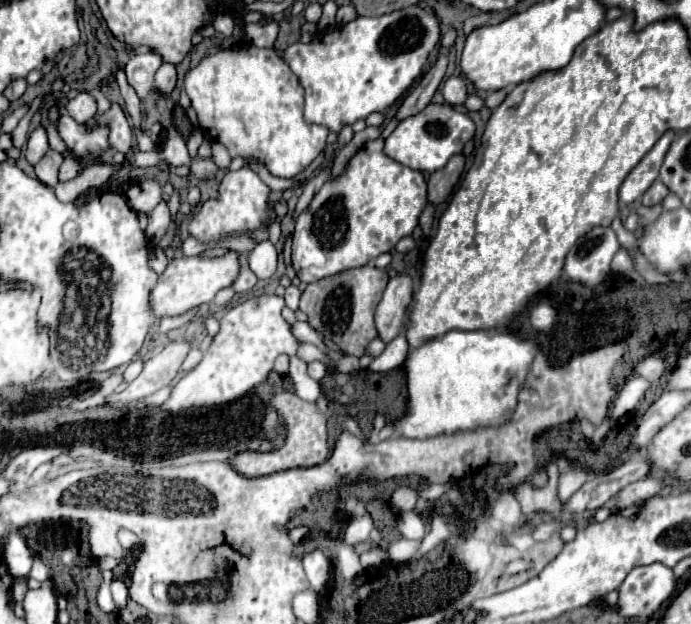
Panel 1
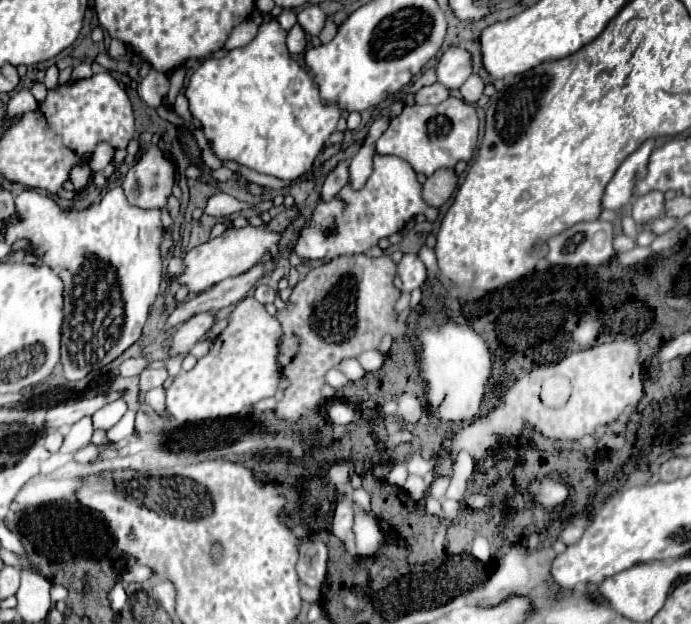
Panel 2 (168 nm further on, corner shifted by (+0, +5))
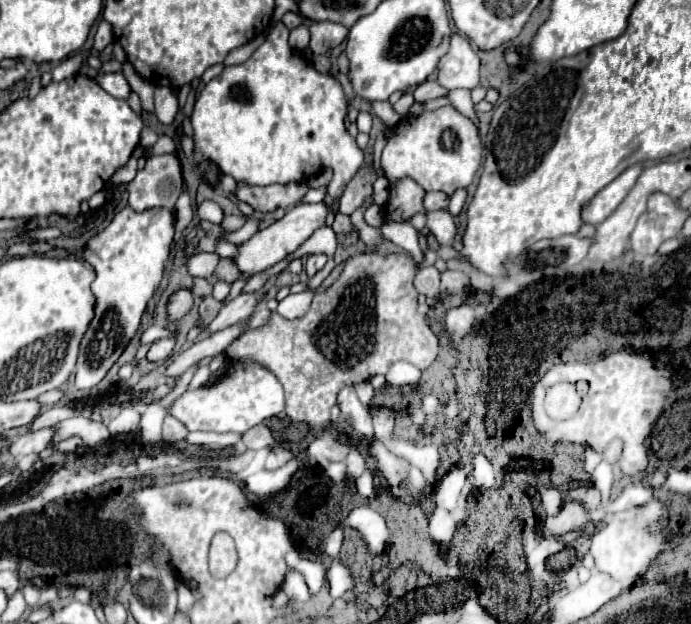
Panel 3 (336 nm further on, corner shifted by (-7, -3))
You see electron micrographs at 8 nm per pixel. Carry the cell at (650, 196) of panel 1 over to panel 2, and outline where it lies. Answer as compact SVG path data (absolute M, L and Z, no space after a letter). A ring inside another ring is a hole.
M648 192L644 196L638 196L636 202L632 204L632 218L636 220L636 224L658 218L658 216L662 216L662 206L664 206L664 194Z

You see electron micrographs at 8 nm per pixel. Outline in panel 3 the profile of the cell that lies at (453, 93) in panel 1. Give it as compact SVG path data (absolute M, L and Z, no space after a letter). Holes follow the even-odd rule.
M451 34L447 54L439 60L439 84L447 90L453 88L475 88L479 86L481 60L471 48L469 40L459 34Z

